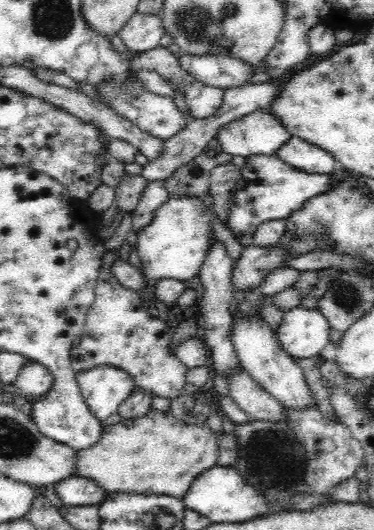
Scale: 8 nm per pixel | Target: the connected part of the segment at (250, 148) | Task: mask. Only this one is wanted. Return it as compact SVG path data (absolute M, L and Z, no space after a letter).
M265 109L221 125L213 136L221 153L244 157L276 154L291 137L282 122Z

